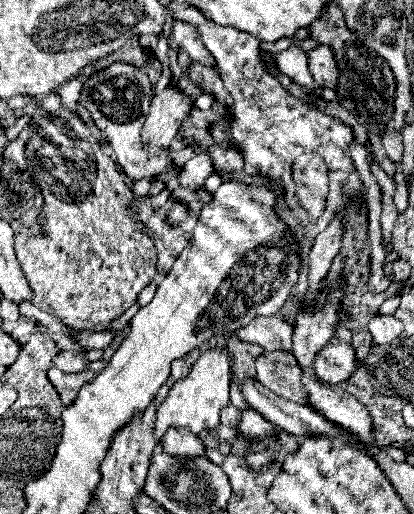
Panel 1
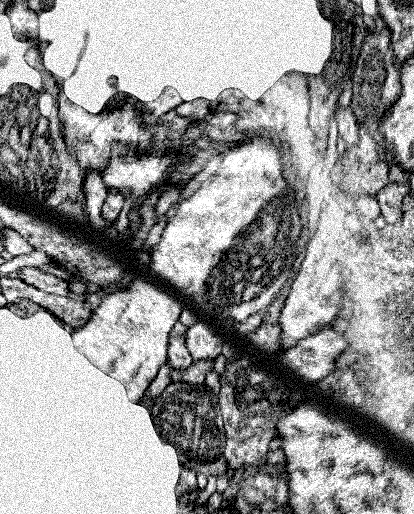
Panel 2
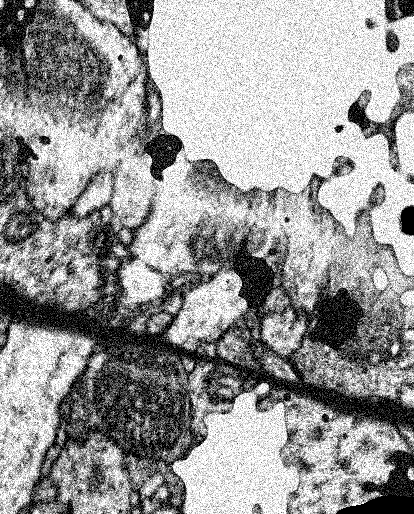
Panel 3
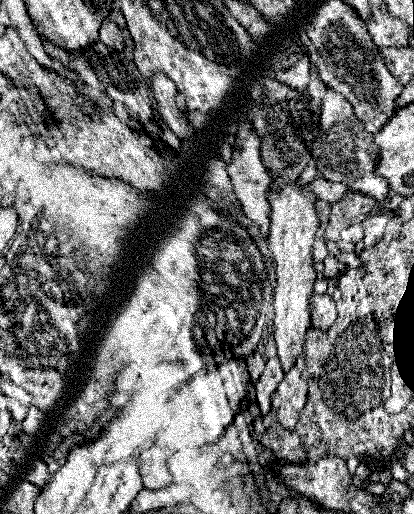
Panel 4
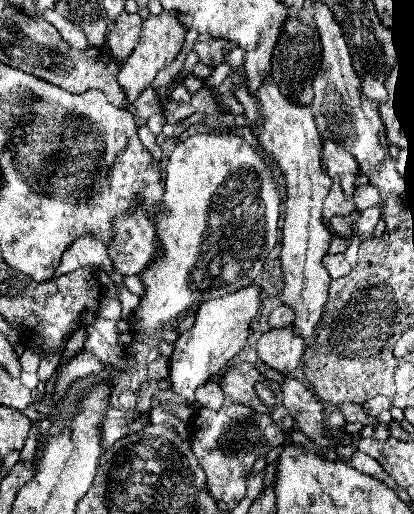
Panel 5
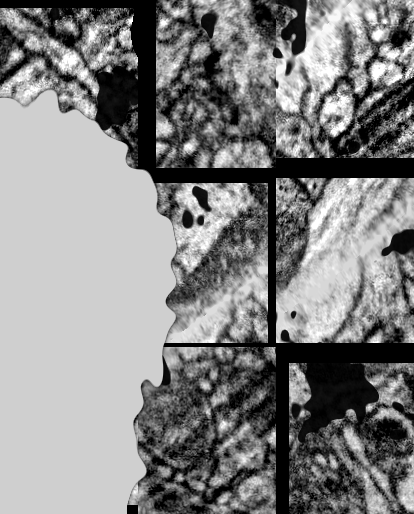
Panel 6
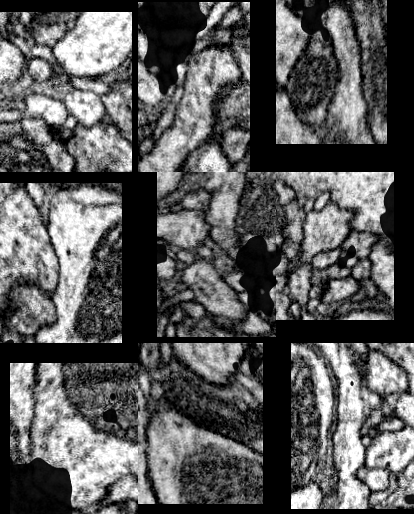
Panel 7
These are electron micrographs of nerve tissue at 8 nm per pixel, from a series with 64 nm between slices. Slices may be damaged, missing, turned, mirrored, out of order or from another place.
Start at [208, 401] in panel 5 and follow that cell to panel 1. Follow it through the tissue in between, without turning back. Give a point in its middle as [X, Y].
[231, 416]

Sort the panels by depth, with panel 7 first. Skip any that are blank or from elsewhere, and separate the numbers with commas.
7, 5, 3, 4, 2, 6, 1

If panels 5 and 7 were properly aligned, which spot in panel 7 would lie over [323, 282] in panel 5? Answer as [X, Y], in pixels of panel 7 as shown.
[363, 496]

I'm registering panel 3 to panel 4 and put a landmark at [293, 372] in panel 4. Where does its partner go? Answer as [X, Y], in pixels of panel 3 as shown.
[294, 309]

